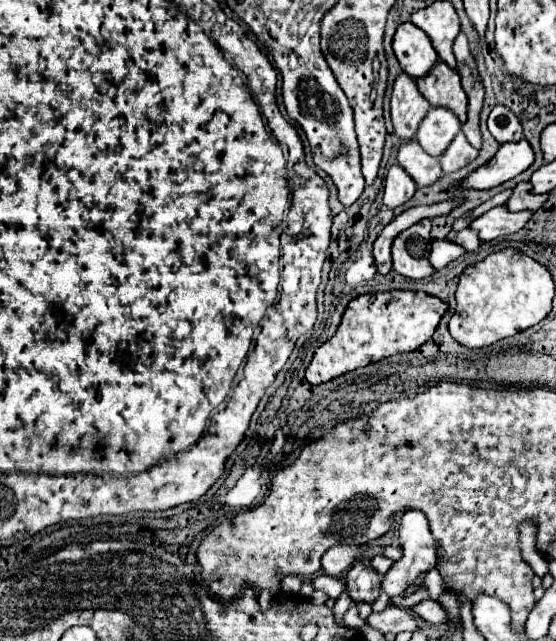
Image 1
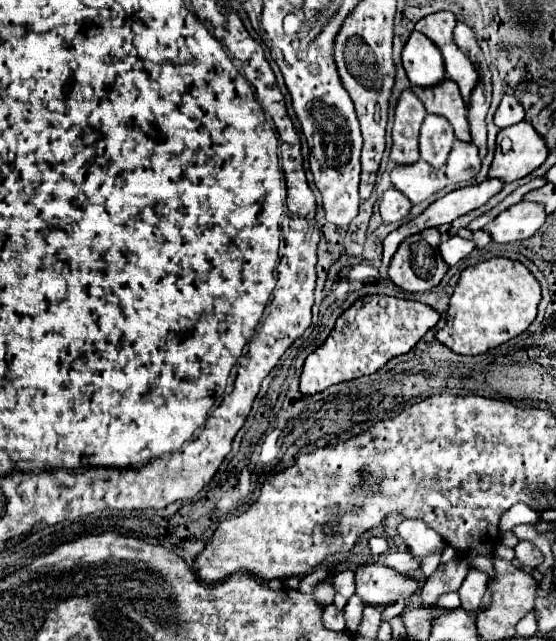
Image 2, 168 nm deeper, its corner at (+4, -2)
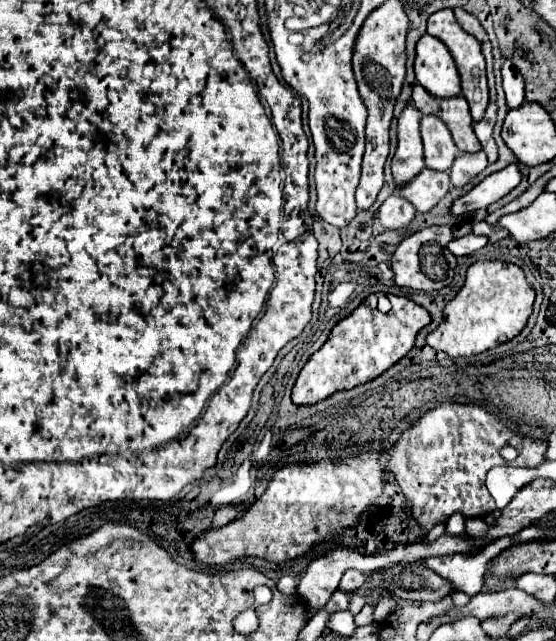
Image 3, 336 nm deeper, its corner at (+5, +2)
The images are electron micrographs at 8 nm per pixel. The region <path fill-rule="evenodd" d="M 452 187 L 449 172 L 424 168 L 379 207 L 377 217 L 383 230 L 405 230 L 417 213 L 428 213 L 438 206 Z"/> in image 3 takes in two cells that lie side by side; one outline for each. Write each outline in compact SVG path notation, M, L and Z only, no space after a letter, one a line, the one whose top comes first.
M424 168L415 178L395 193L410 201L417 213L431 212L452 189L449 172Z
M395 193L383 201L377 217L384 231L393 231L405 230L412 223L416 214L416 209L410 201Z

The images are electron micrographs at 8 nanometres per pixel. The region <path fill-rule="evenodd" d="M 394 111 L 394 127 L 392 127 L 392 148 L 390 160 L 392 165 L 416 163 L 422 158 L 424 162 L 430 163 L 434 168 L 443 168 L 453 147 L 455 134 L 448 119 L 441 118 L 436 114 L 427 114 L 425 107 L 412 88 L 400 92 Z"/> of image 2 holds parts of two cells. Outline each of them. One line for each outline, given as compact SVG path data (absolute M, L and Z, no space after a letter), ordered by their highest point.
M412 88L400 92L394 111L392 127L392 148L390 160L392 165L416 163L419 155L419 132L427 111Z
M427 114L419 132L419 155L434 168L443 168L453 147L455 134L448 119Z

